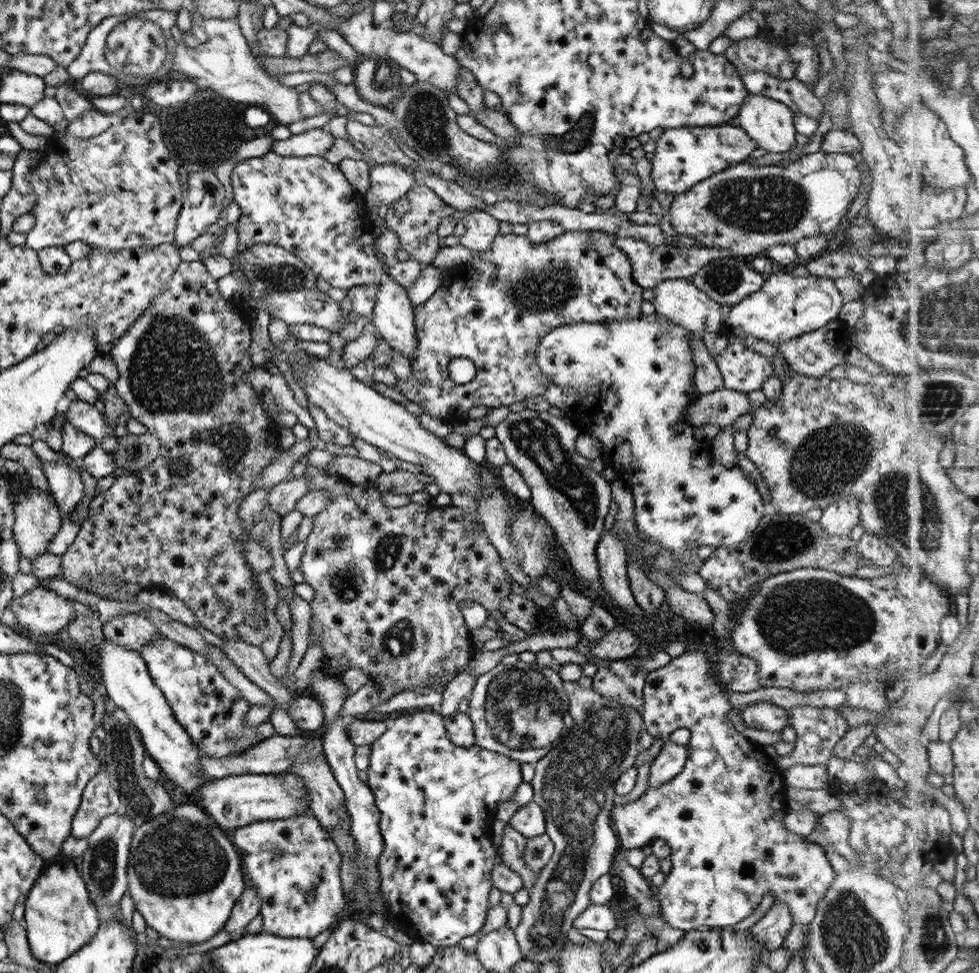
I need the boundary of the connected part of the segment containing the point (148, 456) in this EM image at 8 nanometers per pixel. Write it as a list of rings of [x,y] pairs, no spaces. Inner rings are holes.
[[[147,432],[126,434],[116,439],[118,445],[111,452],[115,466],[135,471],[145,468],[157,456],[160,447],[158,438]]]

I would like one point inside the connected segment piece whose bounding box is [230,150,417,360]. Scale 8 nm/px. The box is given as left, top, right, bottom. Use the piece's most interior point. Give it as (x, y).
(303, 204)

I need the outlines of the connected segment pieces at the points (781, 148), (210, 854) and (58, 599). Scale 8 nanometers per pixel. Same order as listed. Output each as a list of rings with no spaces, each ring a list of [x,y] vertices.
[[[749,93],[737,111],[735,122],[750,139],[753,139],[757,148],[762,148],[767,153],[782,153],[798,148],[794,135],[798,131],[801,121],[796,118],[795,112],[777,100],[761,94]]]
[[[181,803],[177,804],[177,806],[175,805],[175,808],[165,812],[165,814],[153,816],[151,820],[147,820],[145,824],[141,824],[139,828],[137,827],[137,829],[135,828],[132,831],[131,840],[129,841],[127,868],[125,868],[125,873],[127,873],[127,892],[129,892],[129,898],[134,904],[134,910],[143,917],[146,926],[155,930],[158,936],[163,936],[163,938],[173,940],[173,942],[199,943],[211,938],[216,932],[224,928],[233,903],[239,898],[241,891],[246,887],[246,883],[240,867],[240,856],[234,844],[227,840],[225,833],[221,830],[222,828],[217,824],[209,824],[207,816],[205,816],[204,812],[199,811],[195,805]]]
[[[39,586],[12,598],[9,606],[10,617],[17,621],[21,629],[35,636],[46,633],[53,635],[65,628],[76,615],[67,599]]]

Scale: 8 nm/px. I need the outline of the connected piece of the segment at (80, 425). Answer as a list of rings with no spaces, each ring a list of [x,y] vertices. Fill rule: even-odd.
[[[82,401],[71,402],[69,408],[58,420],[67,421],[74,429],[97,441],[110,431],[99,406],[94,407]]]

